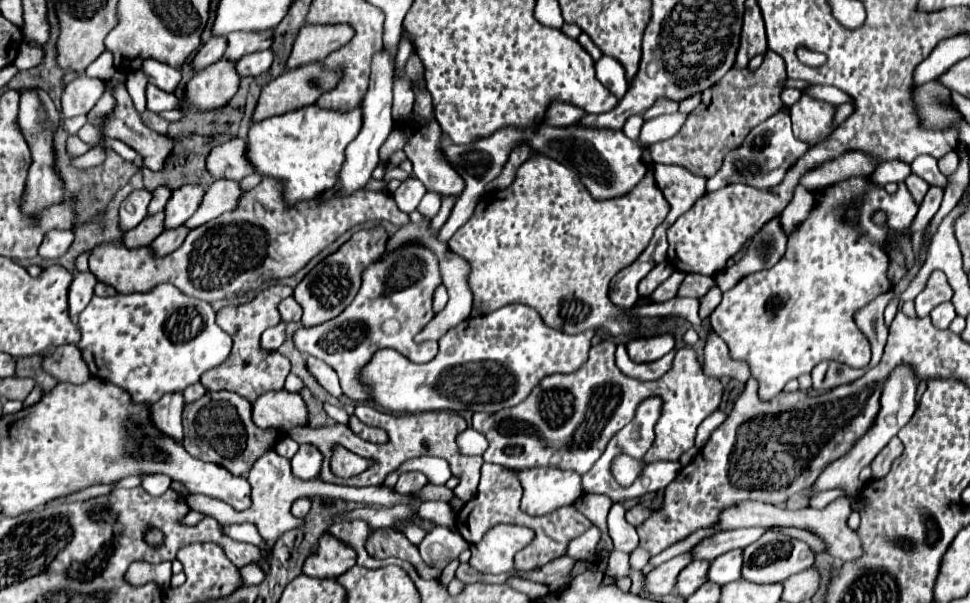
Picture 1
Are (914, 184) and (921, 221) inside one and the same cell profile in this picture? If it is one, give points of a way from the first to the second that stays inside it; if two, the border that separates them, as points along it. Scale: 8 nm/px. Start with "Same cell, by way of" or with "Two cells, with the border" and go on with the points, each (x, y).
Two cells, with the border (919, 207), (922, 205), (924, 196), (926, 195), (926, 192), (929, 190), (929, 186)

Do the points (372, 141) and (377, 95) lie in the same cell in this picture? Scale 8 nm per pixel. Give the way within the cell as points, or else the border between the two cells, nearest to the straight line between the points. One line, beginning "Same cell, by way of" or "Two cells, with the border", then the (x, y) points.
Same cell, by way of (378, 136), (374, 123)

